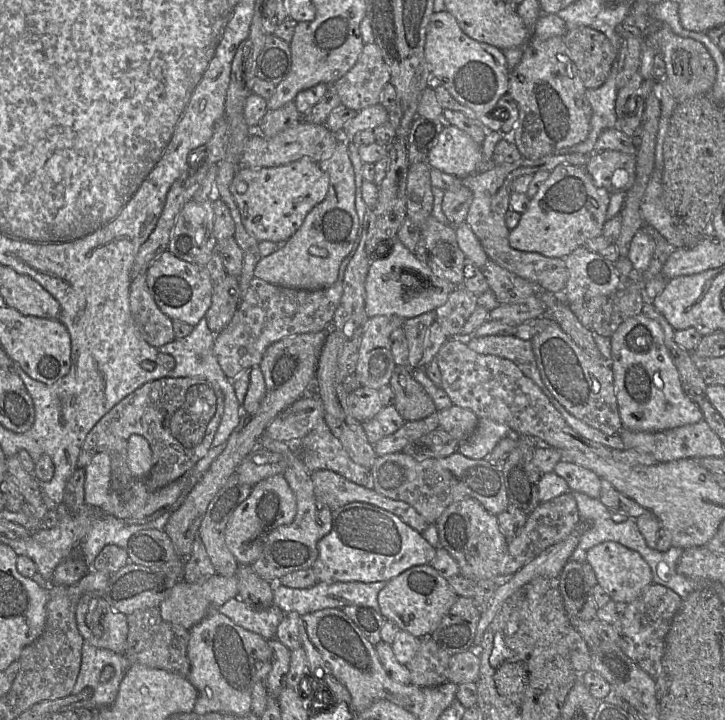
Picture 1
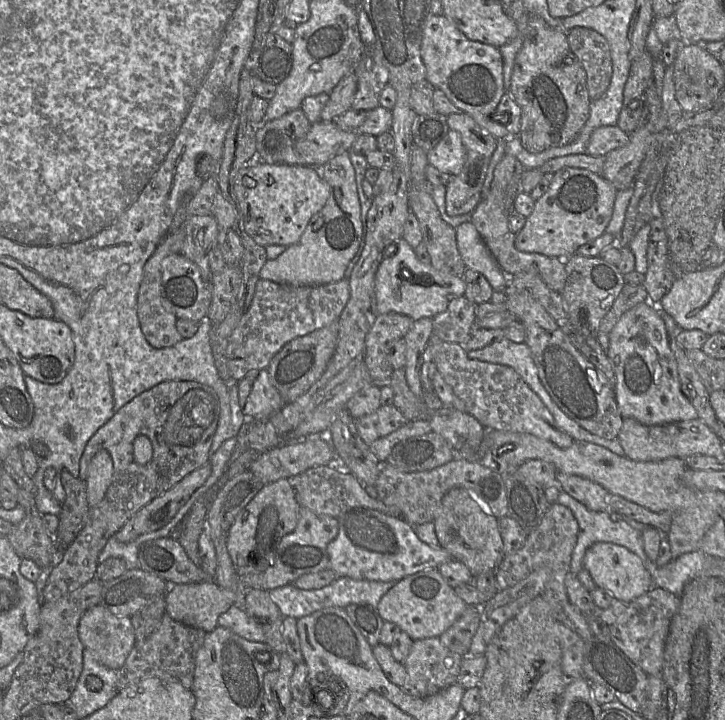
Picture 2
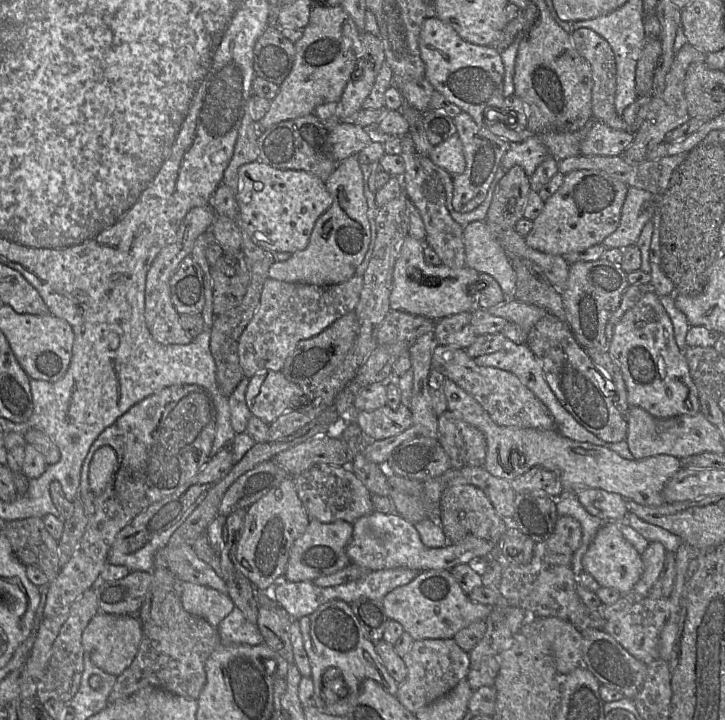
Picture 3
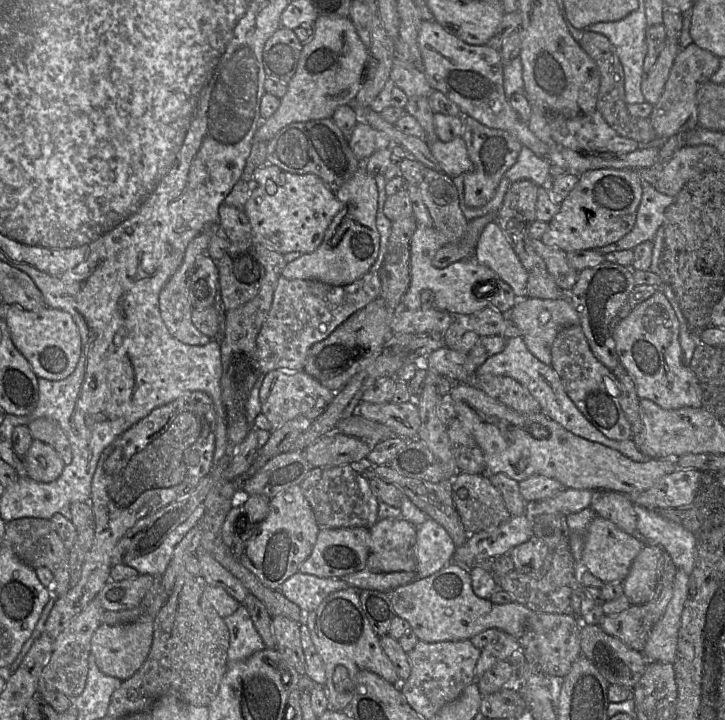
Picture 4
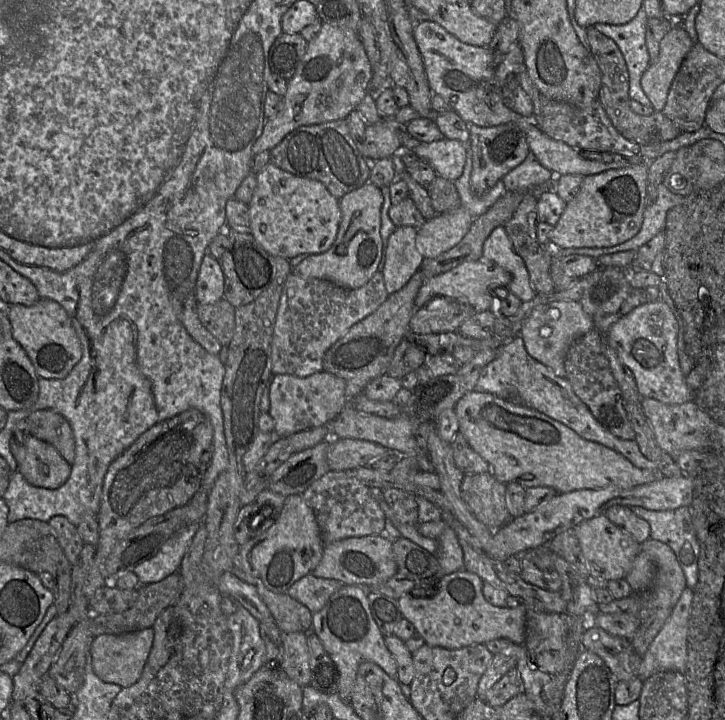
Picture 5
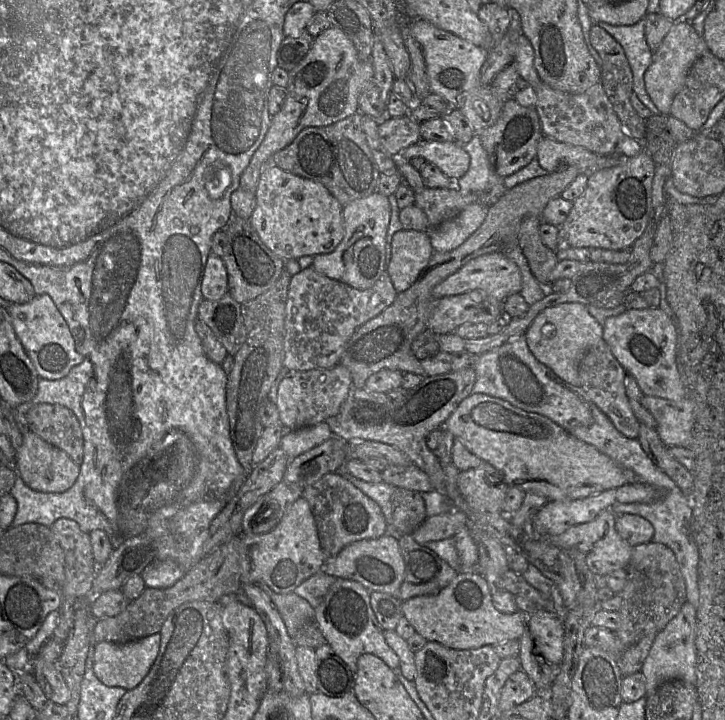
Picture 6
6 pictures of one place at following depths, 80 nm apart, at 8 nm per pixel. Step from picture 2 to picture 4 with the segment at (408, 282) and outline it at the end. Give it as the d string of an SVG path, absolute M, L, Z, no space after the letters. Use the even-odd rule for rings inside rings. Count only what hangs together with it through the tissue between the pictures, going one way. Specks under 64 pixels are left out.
M417 226L410 240L410 284L403 297L405 308L409 310L421 309L423 304L431 301L432 307L437 310L462 316L479 312L489 306L488 293L495 291L490 282L501 280L491 268L478 263L474 259L461 260L442 269L432 266L431 261L434 255L447 243L446 236L435 227ZM477 286L488 286L485 297L476 291Z

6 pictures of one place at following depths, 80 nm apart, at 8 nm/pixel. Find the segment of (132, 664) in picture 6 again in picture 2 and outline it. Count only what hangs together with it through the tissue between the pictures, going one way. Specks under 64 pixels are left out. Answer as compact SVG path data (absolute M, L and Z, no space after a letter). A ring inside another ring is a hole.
M97 604L81 616L78 635L84 648L92 650L100 663L120 670L136 639L131 617L117 616Z

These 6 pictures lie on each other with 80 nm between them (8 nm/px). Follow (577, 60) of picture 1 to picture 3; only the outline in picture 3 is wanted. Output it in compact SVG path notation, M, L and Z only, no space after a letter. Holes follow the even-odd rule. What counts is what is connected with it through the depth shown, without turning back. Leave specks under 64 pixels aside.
M578 28L570 33L572 43L577 52L589 63L592 71L592 114L593 117L609 127L631 133L630 127L615 109L616 64L609 43L598 33L588 28Z

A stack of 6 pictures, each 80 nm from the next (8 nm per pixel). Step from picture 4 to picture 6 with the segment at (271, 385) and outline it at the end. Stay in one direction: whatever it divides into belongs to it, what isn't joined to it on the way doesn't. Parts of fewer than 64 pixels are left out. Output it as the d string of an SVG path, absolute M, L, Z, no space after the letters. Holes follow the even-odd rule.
M341 364L307 371L291 370L280 381L277 391L275 405L280 423L286 430L294 430L325 422L339 412L351 389L351 373Z

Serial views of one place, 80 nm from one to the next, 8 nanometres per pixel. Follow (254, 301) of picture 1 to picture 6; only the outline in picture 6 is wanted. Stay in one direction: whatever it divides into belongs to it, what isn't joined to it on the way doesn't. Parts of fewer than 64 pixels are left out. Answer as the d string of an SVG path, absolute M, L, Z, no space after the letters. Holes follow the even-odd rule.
M312 266L301 269L301 271L291 276L288 286L283 368L290 371L307 371L318 368L331 368L339 364L345 345L355 330L391 305L397 294L398 292L386 271L370 288L359 290L317 272Z

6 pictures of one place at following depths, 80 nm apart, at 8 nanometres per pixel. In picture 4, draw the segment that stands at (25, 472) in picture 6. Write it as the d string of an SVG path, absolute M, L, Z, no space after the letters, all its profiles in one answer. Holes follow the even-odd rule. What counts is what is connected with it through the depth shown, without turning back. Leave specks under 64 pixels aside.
M33 439L24 456L27 476L36 482L50 483L59 478L65 463L50 445Z

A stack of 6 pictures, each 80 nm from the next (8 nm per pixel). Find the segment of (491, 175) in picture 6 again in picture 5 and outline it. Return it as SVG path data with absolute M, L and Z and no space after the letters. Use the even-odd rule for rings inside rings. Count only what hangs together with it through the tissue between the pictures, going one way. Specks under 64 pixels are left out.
M467 147L467 160L462 175L454 182L460 196L460 206L467 209L475 218L484 214L508 191L502 179L481 196L471 191L470 177L472 172L471 150Z

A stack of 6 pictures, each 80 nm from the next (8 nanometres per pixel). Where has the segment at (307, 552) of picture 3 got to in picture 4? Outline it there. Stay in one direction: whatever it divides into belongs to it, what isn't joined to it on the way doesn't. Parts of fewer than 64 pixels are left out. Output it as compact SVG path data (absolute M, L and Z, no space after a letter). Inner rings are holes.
M321 528L310 556L300 565L299 572L320 578L340 578L362 571L370 555L370 533L367 528Z

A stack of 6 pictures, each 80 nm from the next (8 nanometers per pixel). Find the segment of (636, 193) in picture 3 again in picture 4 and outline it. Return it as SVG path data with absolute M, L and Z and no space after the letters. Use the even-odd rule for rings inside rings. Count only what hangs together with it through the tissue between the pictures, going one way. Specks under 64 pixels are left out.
M642 182L642 197L637 209L633 229L620 240L596 248L602 254L620 250L633 250L637 245L653 240L659 227L663 225L664 211L674 201L674 197L658 192L650 184Z

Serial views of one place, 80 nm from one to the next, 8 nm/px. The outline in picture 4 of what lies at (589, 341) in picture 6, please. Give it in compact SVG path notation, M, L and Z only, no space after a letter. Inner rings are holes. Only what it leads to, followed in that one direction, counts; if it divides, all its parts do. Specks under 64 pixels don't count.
M568 296L558 299L538 299L525 297L518 299L511 310L505 314L520 329L521 337L528 350L541 362L551 364L551 347L558 332L567 326L579 324L579 316Z

